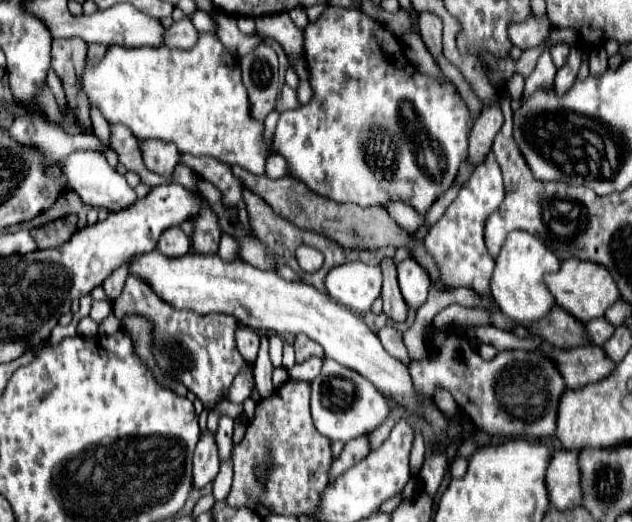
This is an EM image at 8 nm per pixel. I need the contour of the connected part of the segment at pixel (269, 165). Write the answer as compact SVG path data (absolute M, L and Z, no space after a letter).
M270 154L270 158L266 160L266 176L268 178L280 178L284 174L288 174L284 158L278 154Z

